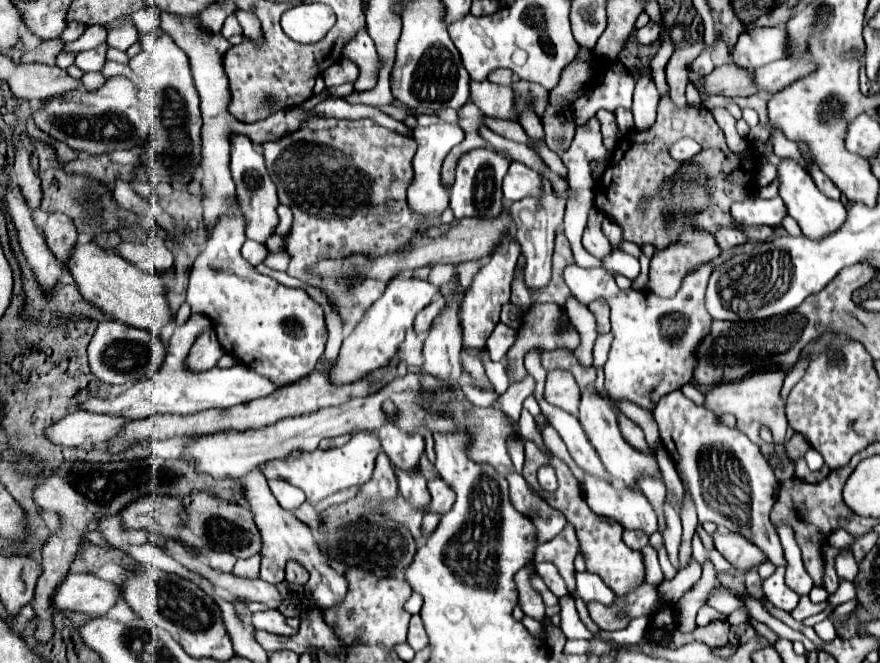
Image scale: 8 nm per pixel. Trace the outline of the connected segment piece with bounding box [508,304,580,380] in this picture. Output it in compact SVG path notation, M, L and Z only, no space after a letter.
M542 304L536 306L534 312L530 312L528 322L524 324L520 336L516 338L514 346L508 350L508 374L512 380L522 380L526 376L524 366L524 356L532 350L556 350L556 348L568 348L568 350L576 350L580 344L580 334L578 330L566 322L568 330L560 332L556 330L556 326L560 326L562 322L562 310L558 304Z

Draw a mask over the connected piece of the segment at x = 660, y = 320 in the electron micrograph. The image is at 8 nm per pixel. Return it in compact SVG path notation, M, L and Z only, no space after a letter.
M732 248L732 252L720 252L714 260L694 266L684 278L676 296L662 298L654 292L644 290L620 290L614 278L604 268L580 268L570 264L564 270L564 282L574 294L574 298L588 306L594 300L606 300L610 306L612 320L612 346L608 352L608 362L604 366L606 390L616 402L632 402L648 412L654 410L654 404L668 392L680 390L684 384L692 382L694 370L694 348L710 330L710 314L704 306L704 290L710 278L710 272L722 262L730 260L744 248Z

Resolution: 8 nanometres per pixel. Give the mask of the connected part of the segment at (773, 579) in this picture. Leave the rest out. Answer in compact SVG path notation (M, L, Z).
M776 568L776 572L770 578L762 580L762 592L764 592L766 600L772 602L776 608L792 612L796 608L800 596L796 592L792 592L790 588L786 588L784 570L786 568Z

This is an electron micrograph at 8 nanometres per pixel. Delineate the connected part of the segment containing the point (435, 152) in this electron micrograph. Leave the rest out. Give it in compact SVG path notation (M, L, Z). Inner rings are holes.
M440 122L440 124L434 124L434 126L428 126L428 128L420 128L416 126L412 130L412 136L418 144L418 152L412 160L412 166L414 166L414 178L412 178L412 184L408 186L408 206L410 210L420 216L420 222L418 222L418 228L416 228L416 236L412 236L412 242L414 240L420 240L430 228L436 226L438 218L442 216L442 212L448 208L448 188L442 184L442 162L446 158L446 154L464 140L464 132L458 124L446 124L446 122Z

